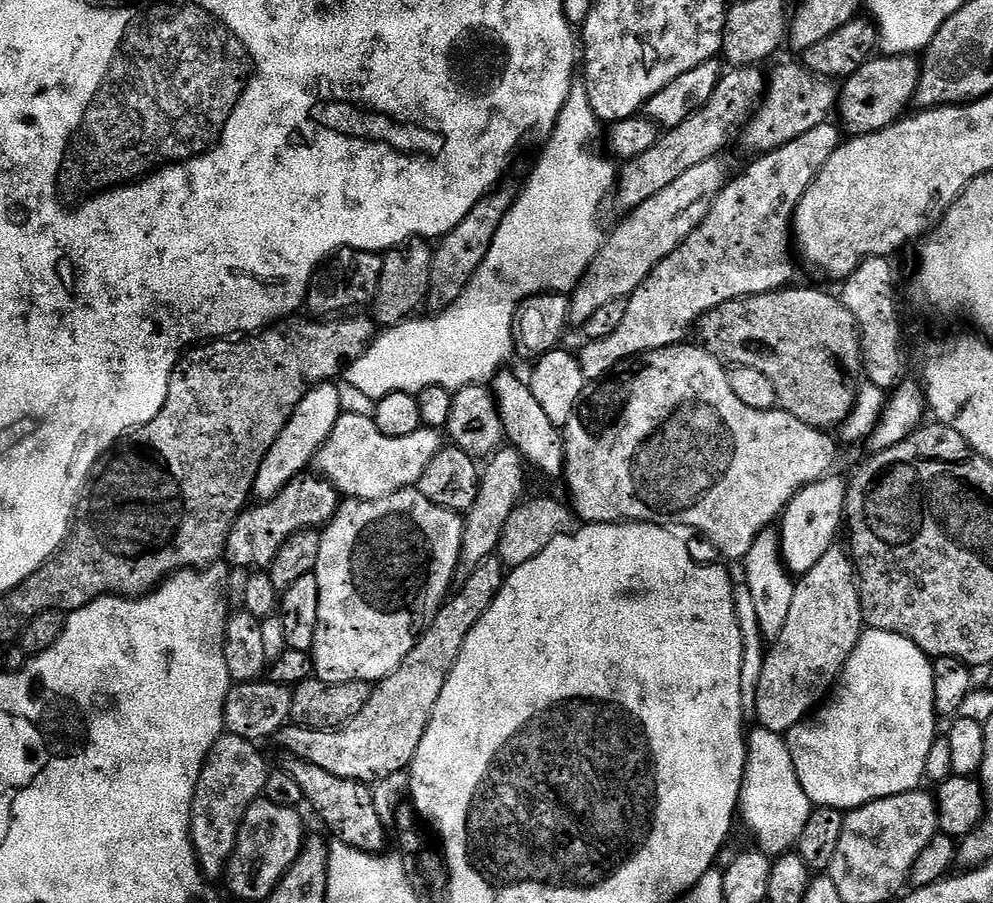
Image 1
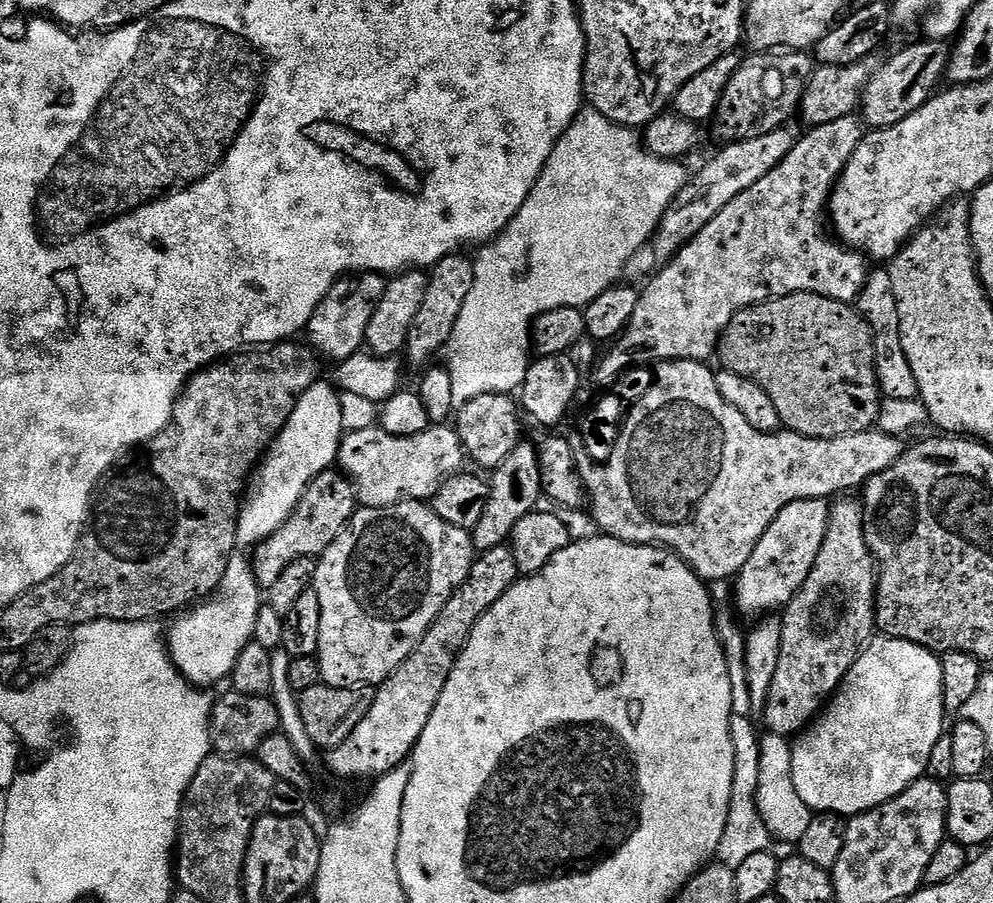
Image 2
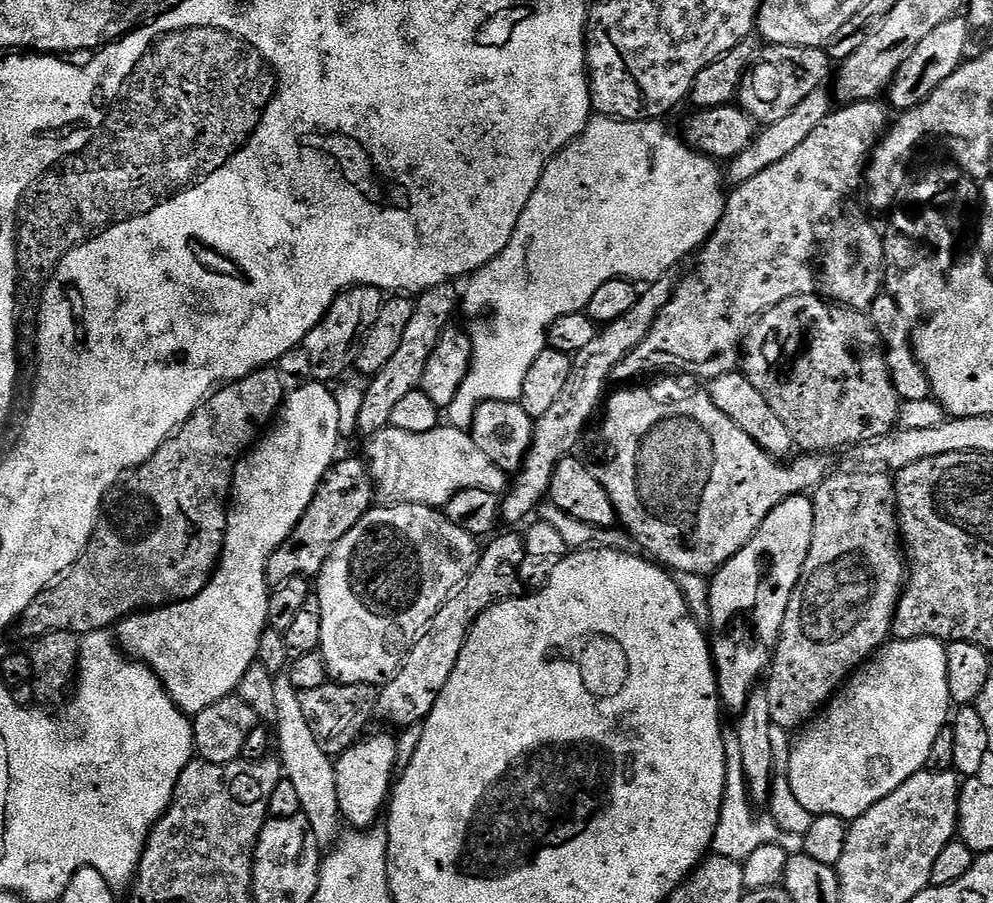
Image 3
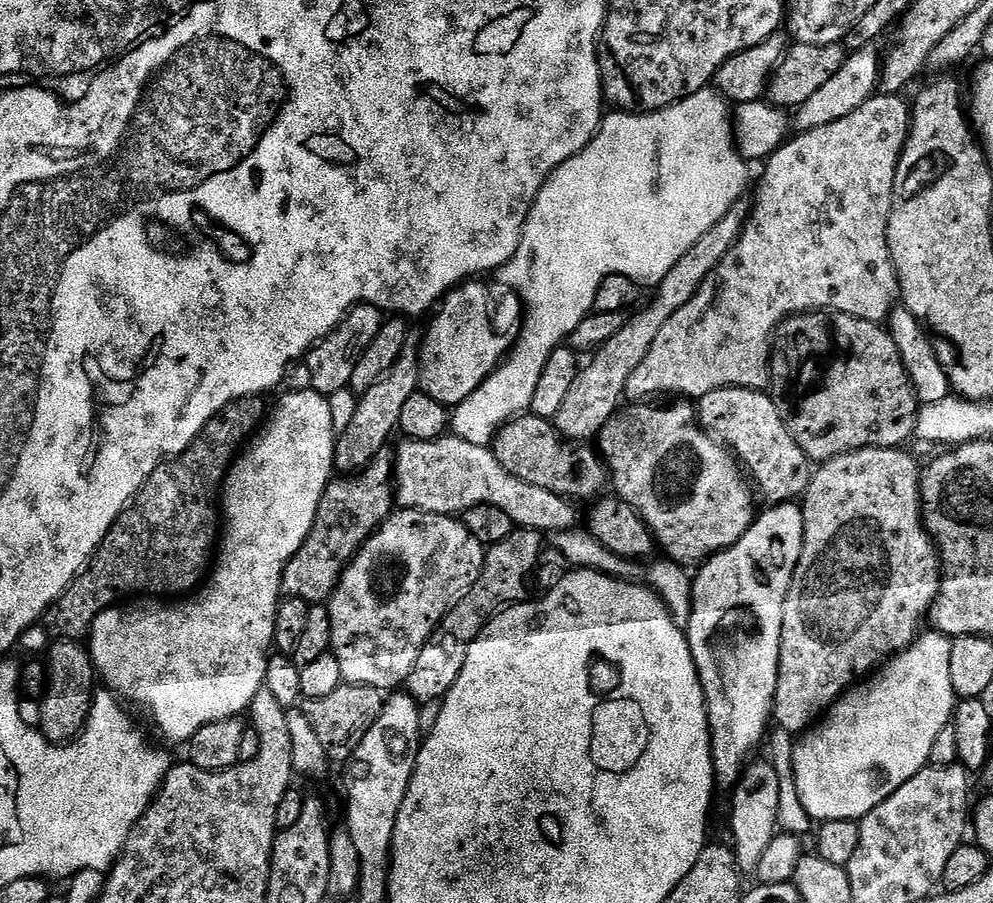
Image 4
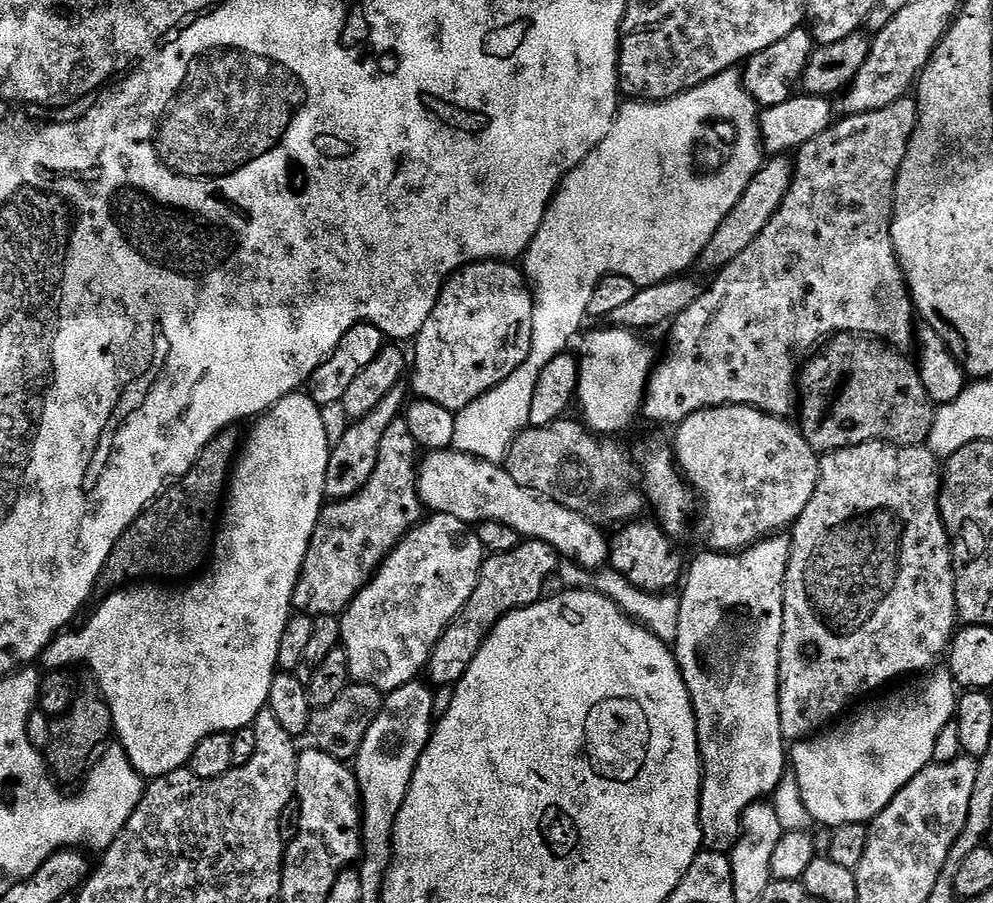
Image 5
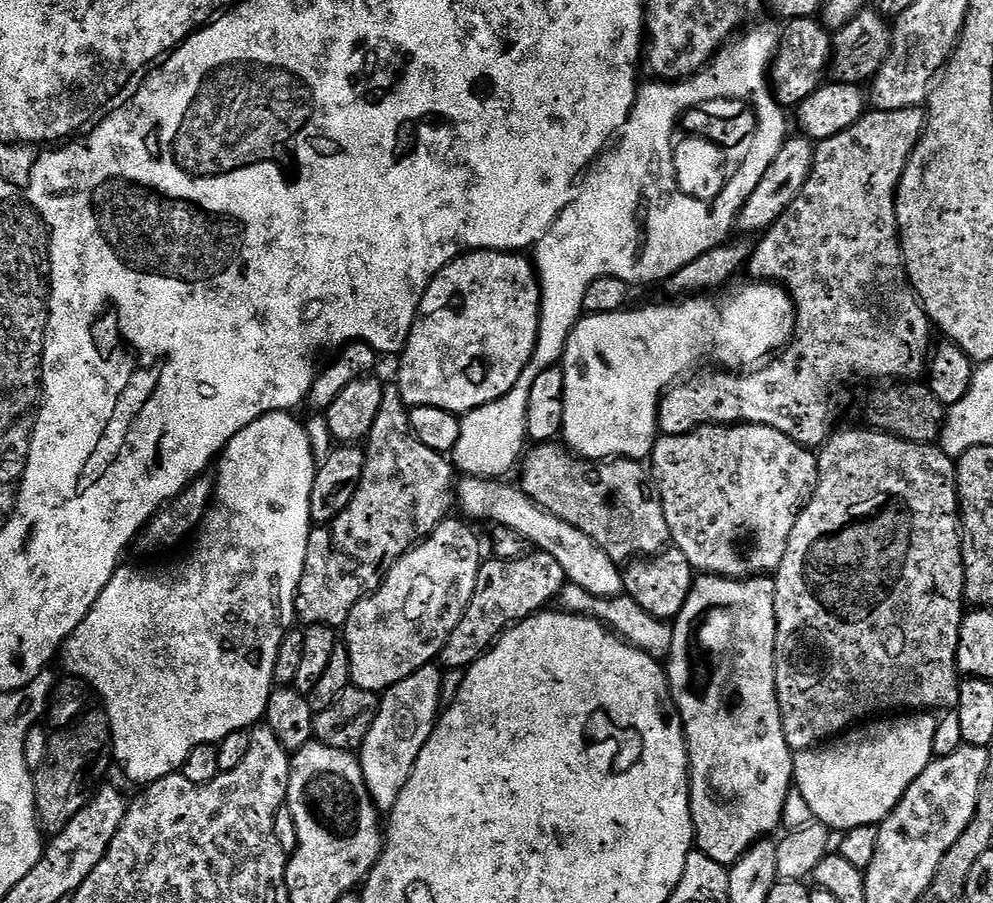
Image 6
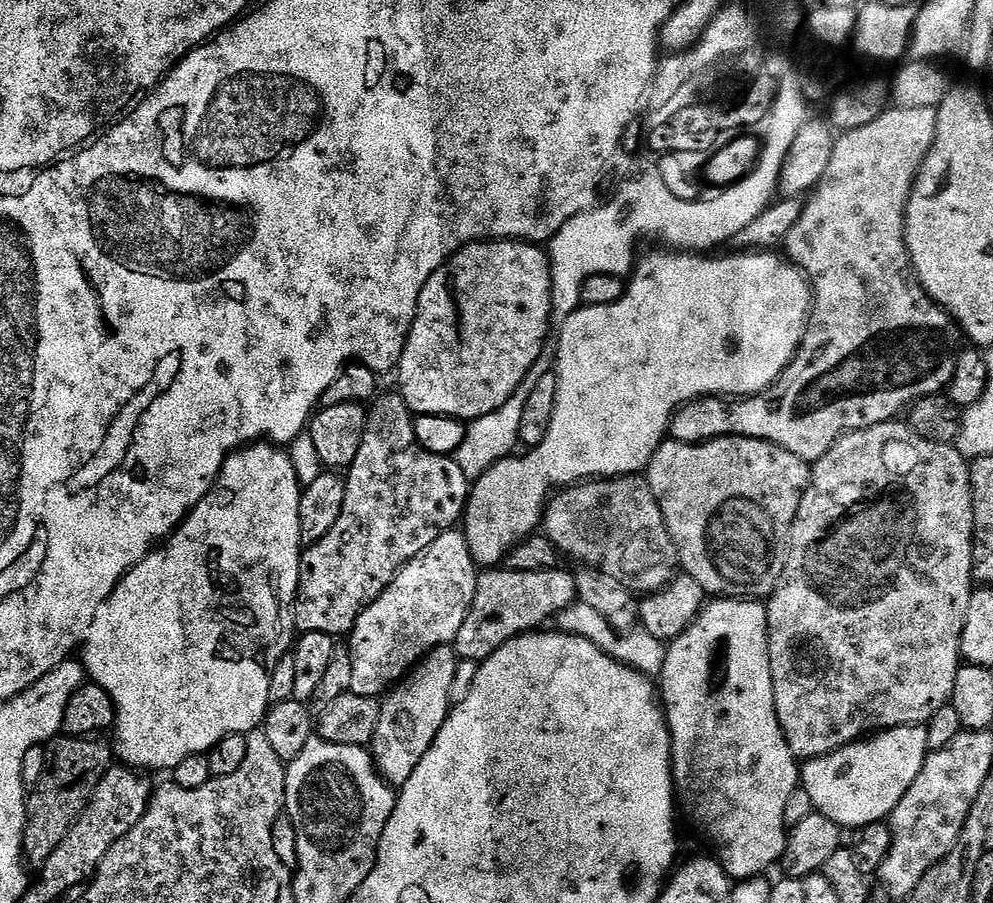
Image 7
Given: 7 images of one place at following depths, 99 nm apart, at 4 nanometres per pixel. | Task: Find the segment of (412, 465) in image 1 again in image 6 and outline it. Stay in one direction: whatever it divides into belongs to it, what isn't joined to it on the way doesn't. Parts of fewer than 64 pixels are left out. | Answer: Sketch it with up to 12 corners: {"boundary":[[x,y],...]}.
{"boundary":[[464,476],[469,521],[510,526],[595,596],[624,592],[621,565],[503,479]]}

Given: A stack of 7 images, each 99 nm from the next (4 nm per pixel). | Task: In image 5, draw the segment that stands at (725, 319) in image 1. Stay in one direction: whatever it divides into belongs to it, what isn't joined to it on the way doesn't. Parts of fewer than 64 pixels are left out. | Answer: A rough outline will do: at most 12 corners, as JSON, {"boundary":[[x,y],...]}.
{"boundary":[[838,332],[798,372],[798,427],[820,454],[923,445],[919,367]]}

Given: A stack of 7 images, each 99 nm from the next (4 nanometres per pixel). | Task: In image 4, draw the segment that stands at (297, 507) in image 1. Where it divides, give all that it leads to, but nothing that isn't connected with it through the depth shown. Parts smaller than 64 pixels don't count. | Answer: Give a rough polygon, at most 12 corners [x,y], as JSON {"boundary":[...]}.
{"boundary":[[394,452],[333,479],[285,597],[324,604],[394,511]]}

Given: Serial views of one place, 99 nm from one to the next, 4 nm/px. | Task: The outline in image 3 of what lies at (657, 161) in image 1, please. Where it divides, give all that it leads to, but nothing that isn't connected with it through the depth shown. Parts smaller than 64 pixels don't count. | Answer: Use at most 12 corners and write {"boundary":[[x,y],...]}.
{"boundary":[[769,44],[742,78],[739,107],[779,122],[825,87],[823,48]]}

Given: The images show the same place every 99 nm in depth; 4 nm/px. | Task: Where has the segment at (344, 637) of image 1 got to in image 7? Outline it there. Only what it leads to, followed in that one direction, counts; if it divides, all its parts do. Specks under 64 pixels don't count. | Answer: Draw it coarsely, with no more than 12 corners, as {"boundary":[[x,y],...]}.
{"boundary":[[460,530],[402,565],[351,630],[379,697],[451,645],[478,565]]}

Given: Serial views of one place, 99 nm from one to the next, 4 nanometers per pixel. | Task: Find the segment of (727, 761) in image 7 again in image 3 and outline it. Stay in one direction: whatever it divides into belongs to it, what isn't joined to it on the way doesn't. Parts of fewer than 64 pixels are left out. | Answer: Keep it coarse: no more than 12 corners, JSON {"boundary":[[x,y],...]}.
{"boundary":[[786,498],[711,577],[720,702],[769,671],[814,538]]}

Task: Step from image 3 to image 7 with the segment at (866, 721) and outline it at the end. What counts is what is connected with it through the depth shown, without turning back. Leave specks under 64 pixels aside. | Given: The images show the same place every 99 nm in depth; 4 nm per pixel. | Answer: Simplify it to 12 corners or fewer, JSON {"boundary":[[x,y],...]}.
{"boundary":[[886,728],[803,761],[813,809],[887,821],[928,756],[928,729]]}

